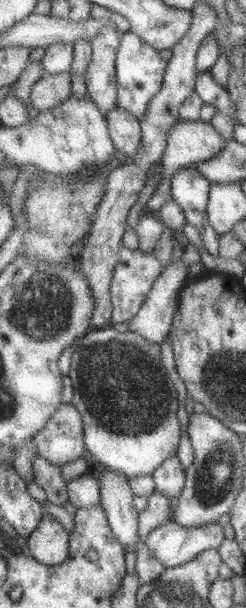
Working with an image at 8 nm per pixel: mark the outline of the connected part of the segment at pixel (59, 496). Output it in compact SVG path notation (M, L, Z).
M41 455L34 461L36 466L37 483L43 488L47 495L47 500L63 506L71 501L69 481L64 477L63 467L48 461Z

